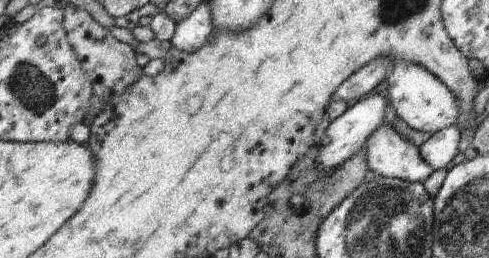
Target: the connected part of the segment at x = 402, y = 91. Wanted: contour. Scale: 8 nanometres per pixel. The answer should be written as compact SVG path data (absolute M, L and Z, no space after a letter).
M397 60L389 70L387 78L388 100L395 108L396 117L414 130L429 132L451 127L457 121L459 108L457 100L449 88L425 67L405 60Z

